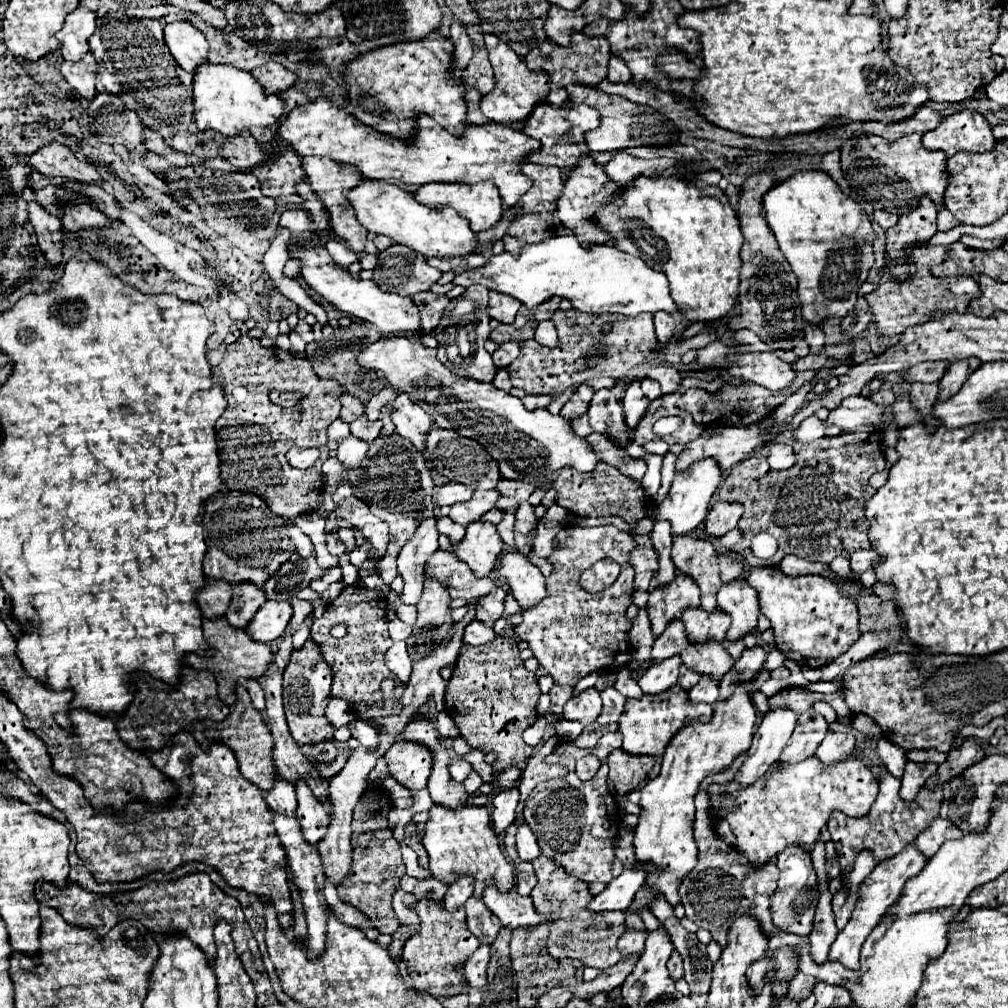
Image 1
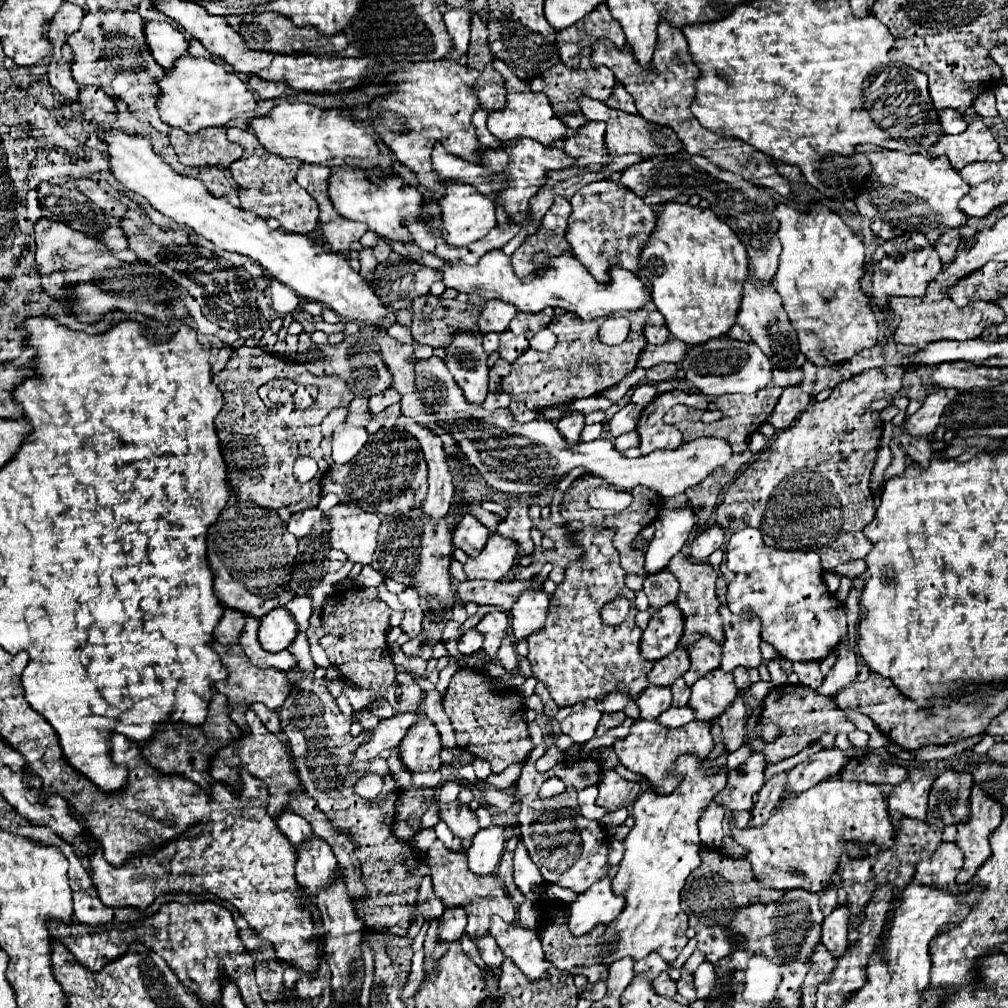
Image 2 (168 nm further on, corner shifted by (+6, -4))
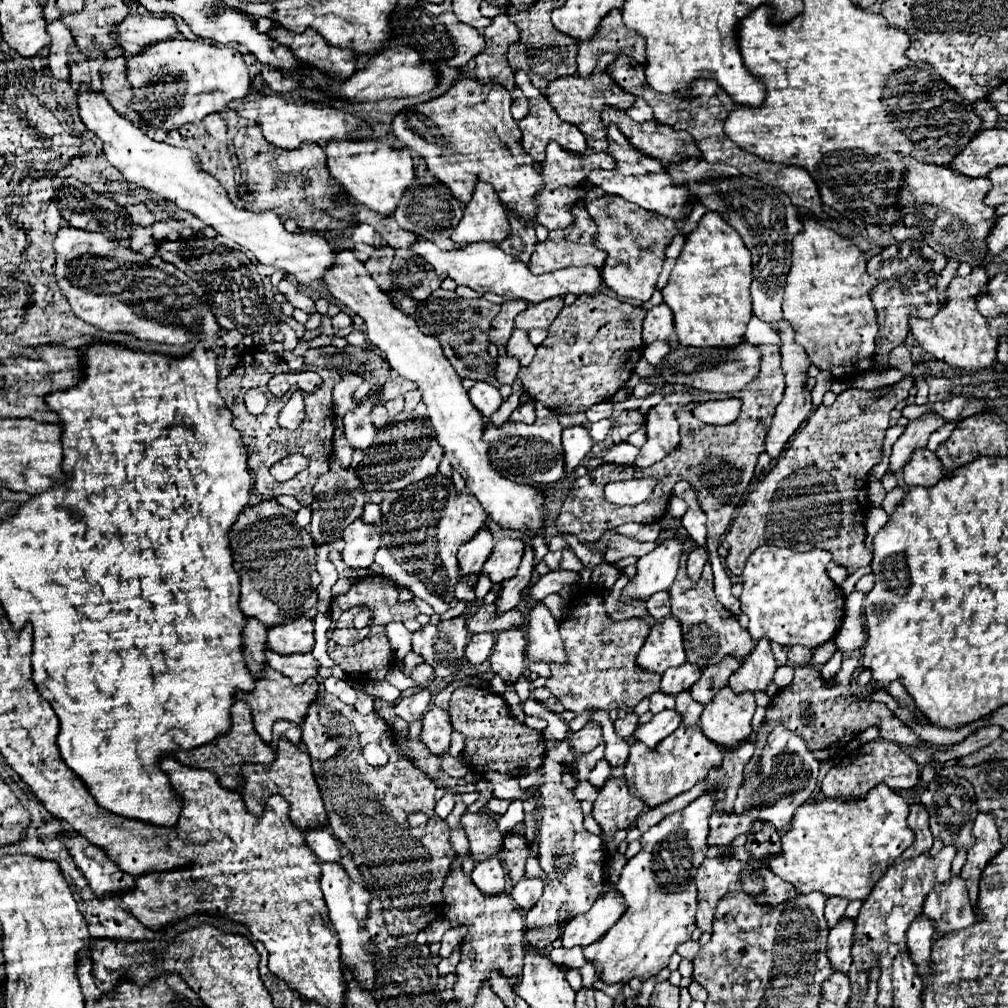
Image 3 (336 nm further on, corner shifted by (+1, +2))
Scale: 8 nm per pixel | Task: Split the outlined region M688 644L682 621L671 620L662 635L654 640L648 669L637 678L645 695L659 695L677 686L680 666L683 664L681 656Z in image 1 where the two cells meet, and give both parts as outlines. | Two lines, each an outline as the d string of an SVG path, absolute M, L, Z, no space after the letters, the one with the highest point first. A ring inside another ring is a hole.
M671 620L665 631L655 638L651 647L651 662L660 663L670 657L682 656L688 647L688 638L681 620Z
M681 656L670 657L660 663L650 662L648 669L637 678L638 685L645 695L659 695L677 686Z

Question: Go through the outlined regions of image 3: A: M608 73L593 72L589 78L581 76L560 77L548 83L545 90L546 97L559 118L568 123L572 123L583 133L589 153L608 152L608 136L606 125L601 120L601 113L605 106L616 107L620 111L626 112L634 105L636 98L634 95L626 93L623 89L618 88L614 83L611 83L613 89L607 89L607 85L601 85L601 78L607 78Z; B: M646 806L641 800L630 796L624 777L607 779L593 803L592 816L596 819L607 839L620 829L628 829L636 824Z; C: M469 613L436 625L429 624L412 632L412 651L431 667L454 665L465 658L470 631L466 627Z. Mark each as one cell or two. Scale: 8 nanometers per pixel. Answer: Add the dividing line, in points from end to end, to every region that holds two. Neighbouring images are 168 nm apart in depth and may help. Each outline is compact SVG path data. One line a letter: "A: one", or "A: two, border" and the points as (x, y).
A: one
B: one
C: one

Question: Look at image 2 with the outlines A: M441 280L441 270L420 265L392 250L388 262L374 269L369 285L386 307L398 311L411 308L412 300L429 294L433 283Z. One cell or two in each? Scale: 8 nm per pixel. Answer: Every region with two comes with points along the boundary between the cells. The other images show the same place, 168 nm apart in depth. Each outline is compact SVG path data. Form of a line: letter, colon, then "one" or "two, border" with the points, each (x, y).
A: one

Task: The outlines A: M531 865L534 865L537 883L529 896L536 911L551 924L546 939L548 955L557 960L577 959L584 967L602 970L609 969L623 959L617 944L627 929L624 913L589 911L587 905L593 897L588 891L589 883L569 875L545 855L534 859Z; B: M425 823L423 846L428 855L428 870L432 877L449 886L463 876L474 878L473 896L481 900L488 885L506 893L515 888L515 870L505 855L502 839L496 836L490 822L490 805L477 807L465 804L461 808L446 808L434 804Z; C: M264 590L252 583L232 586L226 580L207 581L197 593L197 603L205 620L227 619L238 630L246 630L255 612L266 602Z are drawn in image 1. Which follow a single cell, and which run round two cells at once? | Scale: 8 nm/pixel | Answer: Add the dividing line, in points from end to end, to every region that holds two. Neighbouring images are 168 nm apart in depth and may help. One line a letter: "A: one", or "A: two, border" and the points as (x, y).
A: one
B: one
C: two, border (233, 586), (229, 602), (225, 617)

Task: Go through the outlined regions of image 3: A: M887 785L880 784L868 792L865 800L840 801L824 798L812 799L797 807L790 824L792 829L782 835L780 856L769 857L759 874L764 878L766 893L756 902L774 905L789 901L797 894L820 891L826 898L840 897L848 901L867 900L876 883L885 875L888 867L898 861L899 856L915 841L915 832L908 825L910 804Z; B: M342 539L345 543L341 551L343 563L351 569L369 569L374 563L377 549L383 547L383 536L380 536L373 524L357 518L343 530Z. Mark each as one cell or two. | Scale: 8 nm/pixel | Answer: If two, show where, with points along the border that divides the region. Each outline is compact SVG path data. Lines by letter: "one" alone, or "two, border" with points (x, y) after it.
A: two, border (764, 866), (788, 882), (798, 893)
B: one

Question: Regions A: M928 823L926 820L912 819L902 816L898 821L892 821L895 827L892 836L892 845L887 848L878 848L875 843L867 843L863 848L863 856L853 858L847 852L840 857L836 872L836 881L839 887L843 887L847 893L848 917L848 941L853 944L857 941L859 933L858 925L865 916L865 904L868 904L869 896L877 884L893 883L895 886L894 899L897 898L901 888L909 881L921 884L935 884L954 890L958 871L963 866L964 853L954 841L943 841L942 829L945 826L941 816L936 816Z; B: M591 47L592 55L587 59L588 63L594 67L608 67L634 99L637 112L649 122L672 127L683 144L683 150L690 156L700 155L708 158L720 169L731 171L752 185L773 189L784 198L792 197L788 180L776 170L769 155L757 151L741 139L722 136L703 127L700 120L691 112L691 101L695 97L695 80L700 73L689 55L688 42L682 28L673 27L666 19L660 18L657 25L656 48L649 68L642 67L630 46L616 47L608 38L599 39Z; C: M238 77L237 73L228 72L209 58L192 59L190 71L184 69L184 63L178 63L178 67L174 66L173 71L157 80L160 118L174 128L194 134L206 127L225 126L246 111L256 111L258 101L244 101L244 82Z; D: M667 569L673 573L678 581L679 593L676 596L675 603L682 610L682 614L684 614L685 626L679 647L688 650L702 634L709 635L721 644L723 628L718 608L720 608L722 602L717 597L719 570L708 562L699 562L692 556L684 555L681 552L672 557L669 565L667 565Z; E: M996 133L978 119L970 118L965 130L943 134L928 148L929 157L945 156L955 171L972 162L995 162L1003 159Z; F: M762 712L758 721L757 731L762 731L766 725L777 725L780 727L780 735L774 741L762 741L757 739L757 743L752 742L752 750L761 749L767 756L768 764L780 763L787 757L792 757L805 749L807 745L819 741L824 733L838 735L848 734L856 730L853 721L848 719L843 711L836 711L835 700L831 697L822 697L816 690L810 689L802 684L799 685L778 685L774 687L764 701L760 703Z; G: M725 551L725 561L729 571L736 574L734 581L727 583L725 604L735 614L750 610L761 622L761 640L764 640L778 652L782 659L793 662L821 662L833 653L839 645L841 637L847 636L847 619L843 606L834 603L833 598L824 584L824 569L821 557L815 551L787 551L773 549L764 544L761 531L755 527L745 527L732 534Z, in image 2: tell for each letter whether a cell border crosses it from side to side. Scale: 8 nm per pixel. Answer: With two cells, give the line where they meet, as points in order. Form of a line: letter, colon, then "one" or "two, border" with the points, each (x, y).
A: two, border (941, 839), (928, 855), (916, 863), (912, 876), (913, 880)
B: one
C: one
D: one
E: one
F: one
G: one

